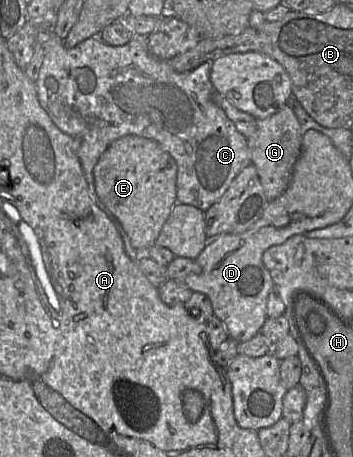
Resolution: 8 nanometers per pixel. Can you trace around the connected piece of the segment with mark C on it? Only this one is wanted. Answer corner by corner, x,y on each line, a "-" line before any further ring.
52,29
42,32
38,36
44,49
43,63
39,70
38,77
35,81
37,88
37,96
40,105
47,112
53,123
64,133
79,139
80,147
78,150
78,158
80,160
85,179
88,184
89,193
92,199
99,205
99,198
95,191
93,169
104,151
117,139
135,135
153,140
159,146
168,152
175,160
177,166
176,175
176,198
177,203
187,204
198,208
205,212
221,196
225,193
232,180
250,163
250,153
248,149
247,139
236,129
234,123
226,116
225,112
218,107
212,100
212,94
217,93
210,80
210,72
212,61
202,63
197,68
186,72
175,71
170,60
163,60
153,56
148,49
148,36
141,34
132,34
131,40
122,46
112,46
105,43
100,37
90,37
79,43
78,45
67,48
62,38
57,36

